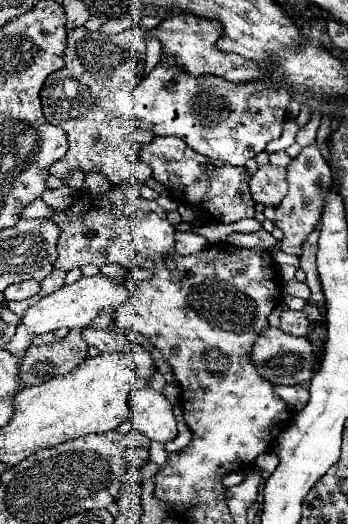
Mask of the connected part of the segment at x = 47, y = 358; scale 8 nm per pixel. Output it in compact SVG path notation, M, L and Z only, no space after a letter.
M81 329L67 333L57 343L35 347L31 345L21 357L21 385L39 385L55 375L65 375L87 359L87 343L81 337Z

